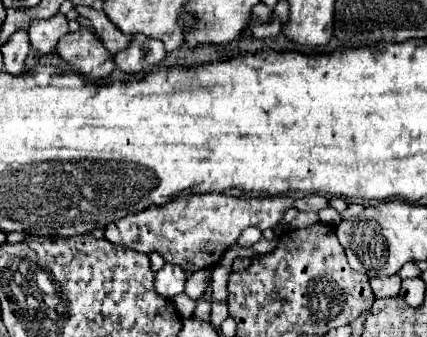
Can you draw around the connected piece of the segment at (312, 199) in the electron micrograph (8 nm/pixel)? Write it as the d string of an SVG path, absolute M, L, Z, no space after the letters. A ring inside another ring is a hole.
M302 196L294 200L294 208L304 212L320 212L326 206L328 206L328 200L324 196Z

